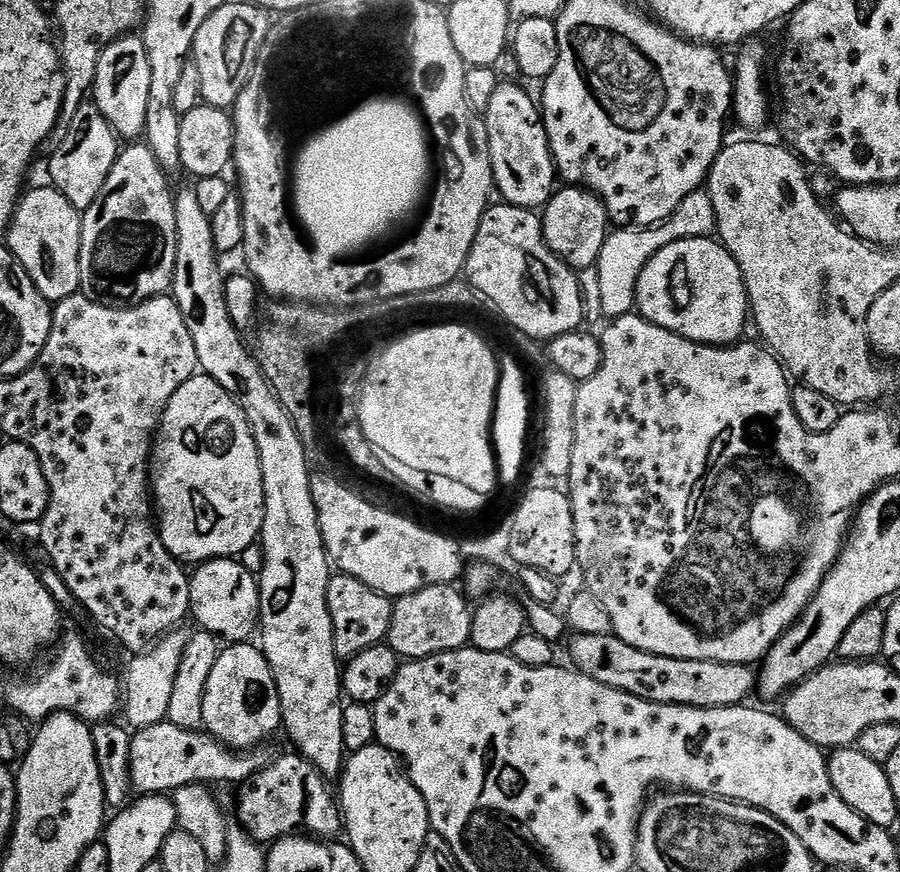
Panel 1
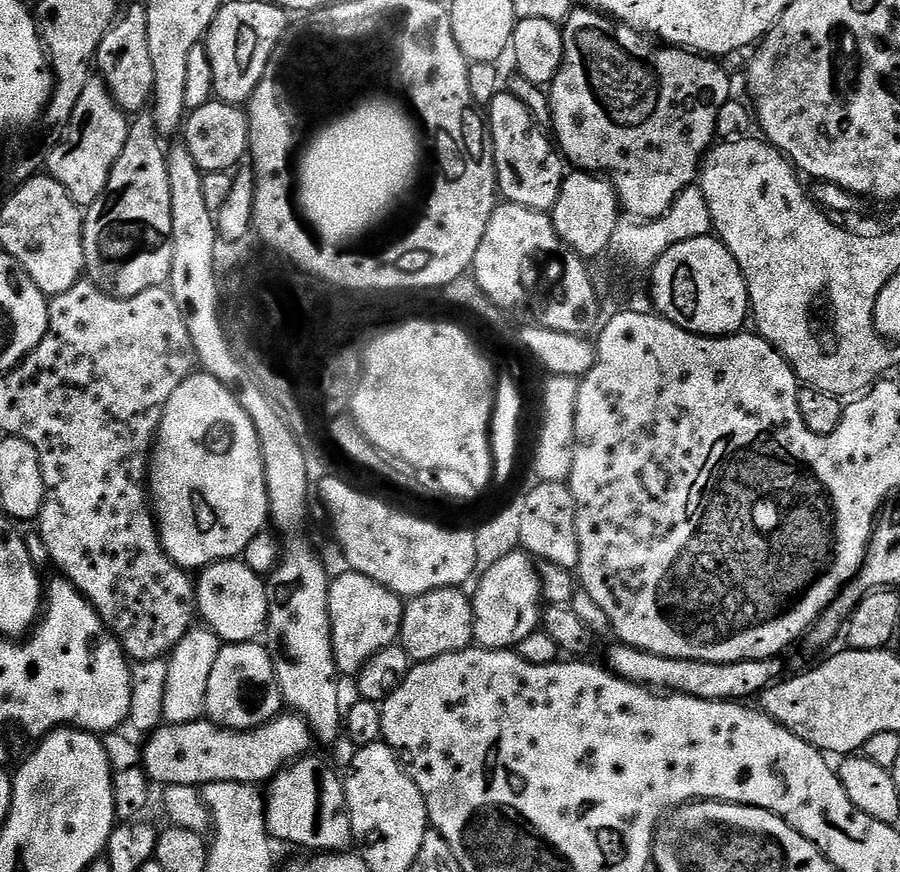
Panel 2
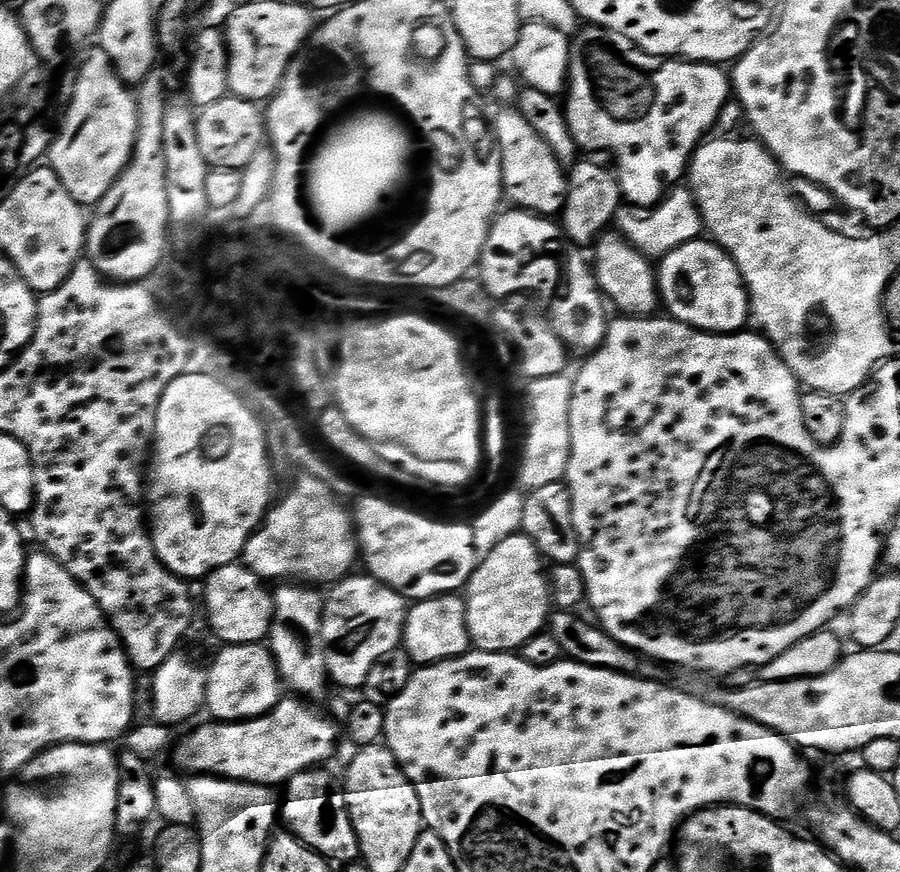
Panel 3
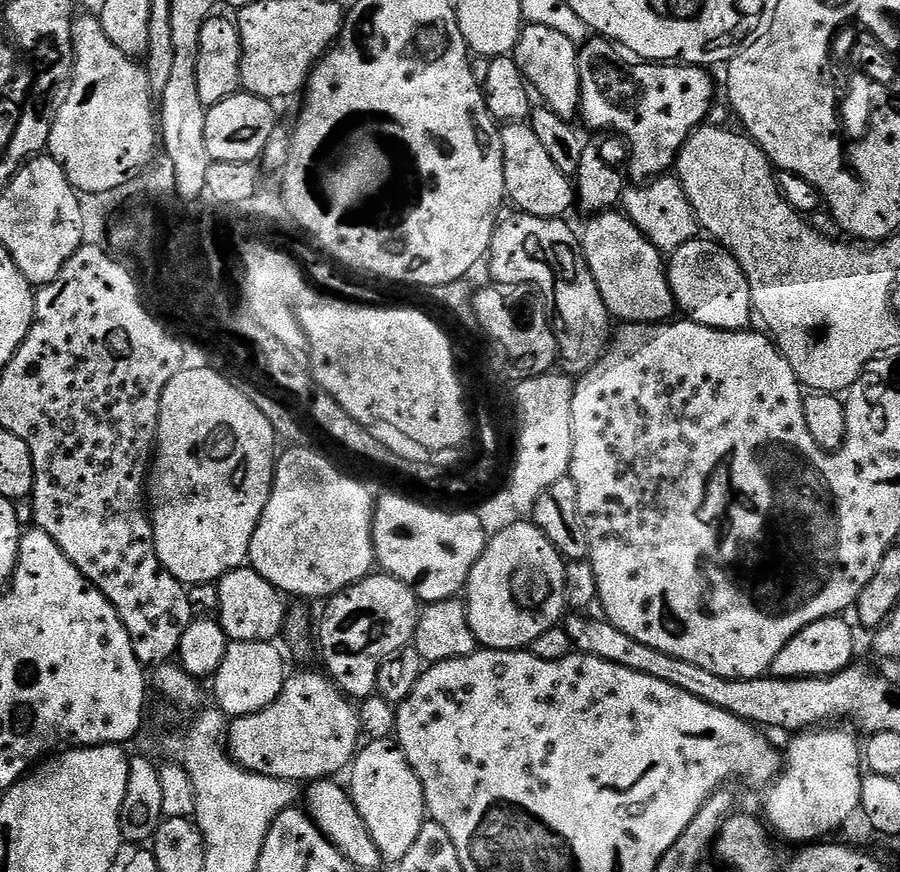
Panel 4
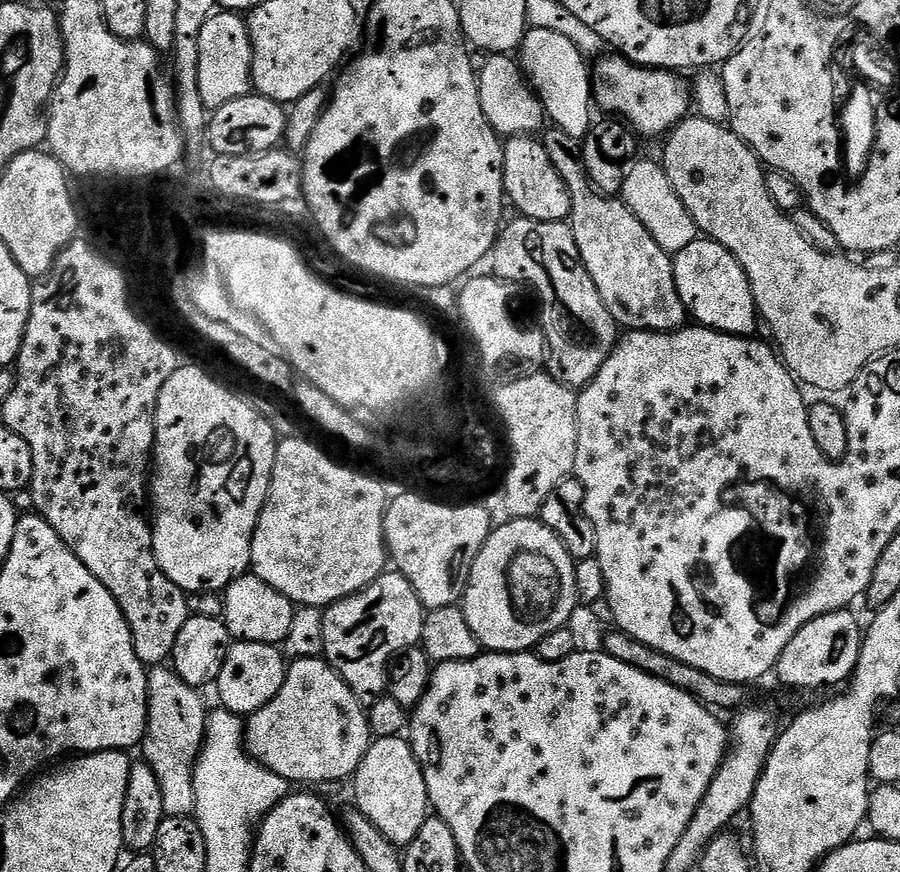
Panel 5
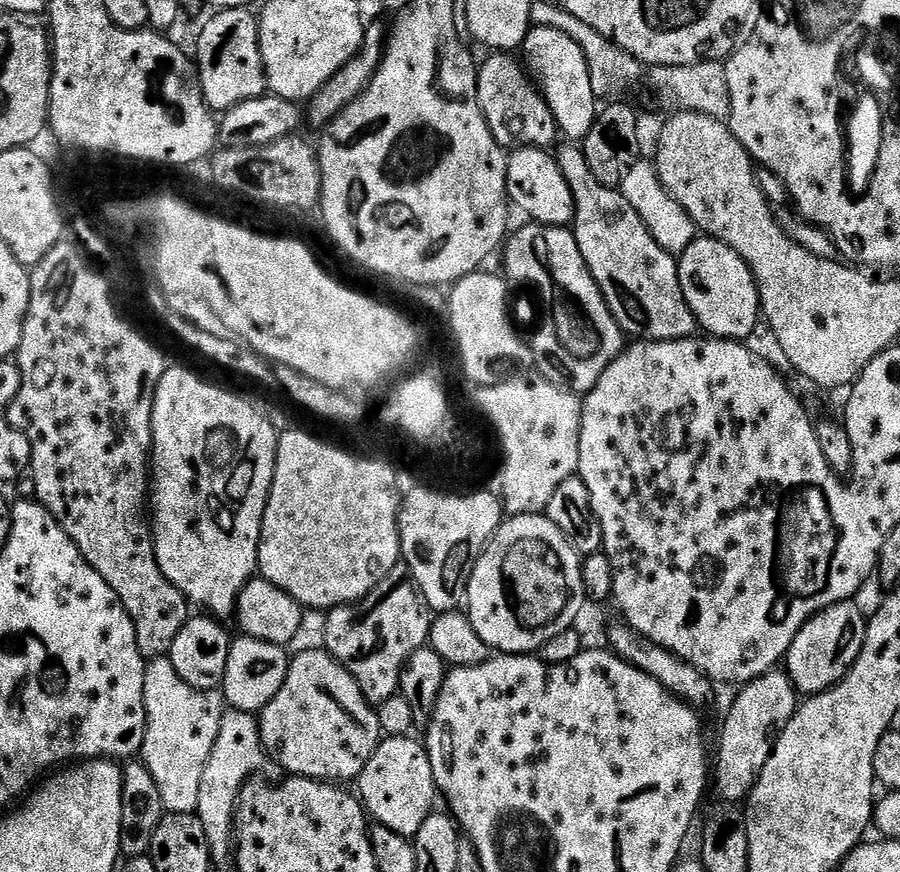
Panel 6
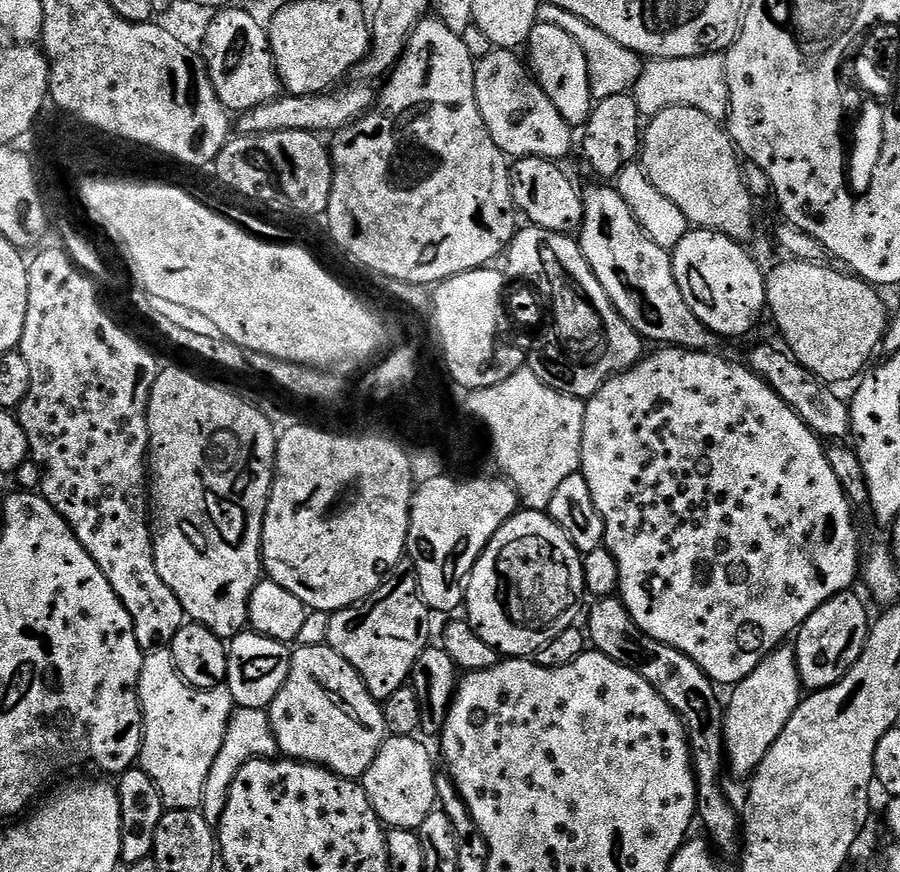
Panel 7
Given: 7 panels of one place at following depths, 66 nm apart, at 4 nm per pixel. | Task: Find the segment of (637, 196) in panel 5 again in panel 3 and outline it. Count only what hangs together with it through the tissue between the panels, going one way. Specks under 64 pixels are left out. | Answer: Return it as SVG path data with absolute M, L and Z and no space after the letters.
M687 186L671 189L655 208L643 214L641 209L635 206L622 206L616 211L614 228L641 254L649 258L669 256L671 252L678 250L678 246L686 246L690 242L701 239L706 232L698 202L694 198L692 189Z

